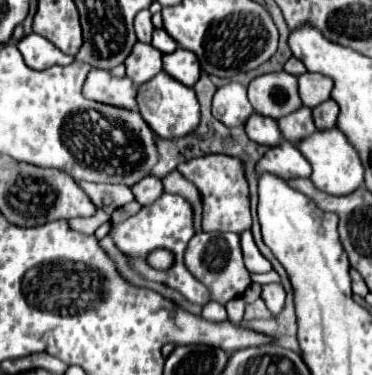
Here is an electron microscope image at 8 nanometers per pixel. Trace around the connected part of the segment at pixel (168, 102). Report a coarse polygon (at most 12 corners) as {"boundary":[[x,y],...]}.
{"boundary":[[165,71],[137,87],[137,109],[157,137],[199,125],[191,87]]}

